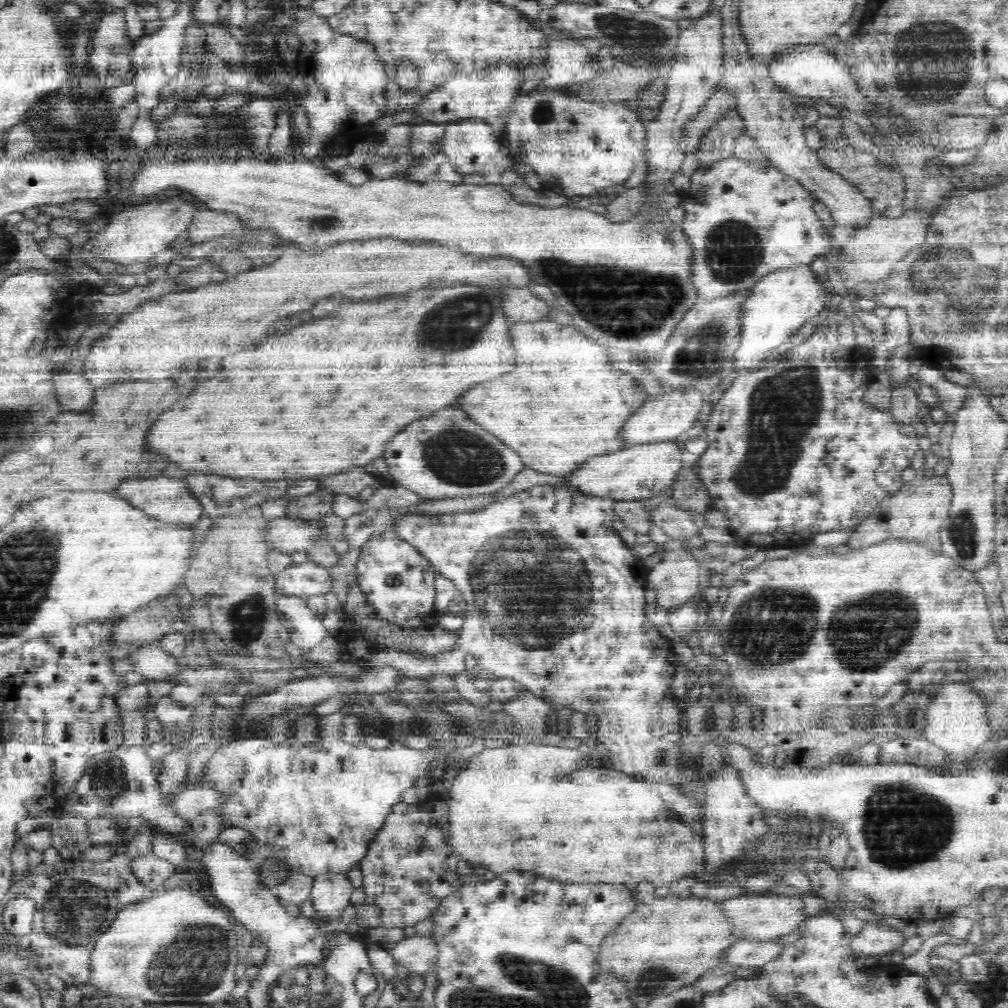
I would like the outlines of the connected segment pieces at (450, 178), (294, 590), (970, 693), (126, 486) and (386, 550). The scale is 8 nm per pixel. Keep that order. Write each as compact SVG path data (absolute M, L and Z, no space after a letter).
M424 152L415 157L412 164L400 175L404 181L425 183L428 181L462 182L464 174L449 161L446 154Z
M307 561L287 567L274 579L281 595L308 598L315 594L325 595L332 591L334 578L328 567Z
M954 681L942 684L938 693L930 698L927 708L927 727L922 736L941 746L954 760L964 760L970 754L976 754L988 739L992 737L989 725L989 705L985 696L973 687L970 681Z
M162 473L152 477L124 477L114 492L160 520L182 520L186 524L196 524L204 509L181 478L168 478Z
M397 531L373 538L362 547L355 568L359 572L359 587L380 618L408 629L425 627L432 617L434 573L426 558L408 544Z

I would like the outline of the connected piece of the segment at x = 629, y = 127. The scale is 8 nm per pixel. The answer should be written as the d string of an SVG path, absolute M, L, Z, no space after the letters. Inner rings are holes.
M539 86L528 94L518 95L504 131L512 160L532 166L545 185L558 182L555 192L565 195L593 196L609 186L623 184L647 151L648 122L641 118L641 113L630 102L599 102L600 104L584 100L579 96L568 95L559 88L546 86ZM570 124L578 124L576 134L570 132Z

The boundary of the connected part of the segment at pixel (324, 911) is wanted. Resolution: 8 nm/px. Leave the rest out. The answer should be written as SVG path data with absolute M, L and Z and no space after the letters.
M322 872L315 876L310 900L322 917L332 917L351 904L354 888L346 872Z

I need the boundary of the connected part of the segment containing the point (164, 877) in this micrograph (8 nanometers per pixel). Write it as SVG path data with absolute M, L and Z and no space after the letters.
M154 852L131 859L133 872L152 891L161 890L165 882L176 872L178 866Z

